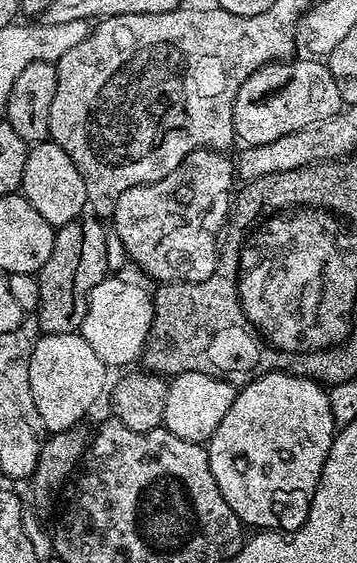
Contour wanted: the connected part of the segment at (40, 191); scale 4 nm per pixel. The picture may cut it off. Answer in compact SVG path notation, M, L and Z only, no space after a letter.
M52 139L36 142L29 149L27 163L23 163L23 179L20 192L29 200L31 207L47 219L47 223L60 227L71 223L86 212L89 196L83 183L83 175L79 175L79 167L71 163L71 155L63 151Z

